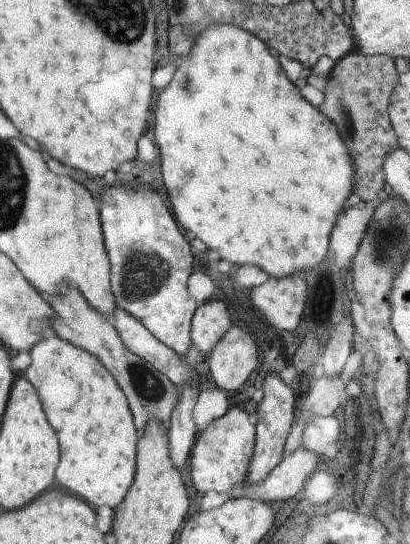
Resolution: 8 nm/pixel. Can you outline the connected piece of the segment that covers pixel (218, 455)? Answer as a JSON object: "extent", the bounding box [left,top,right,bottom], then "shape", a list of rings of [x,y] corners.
{"extent":[189,407,256,493],"shape":[[[243,407],[229,408],[223,417],[214,419],[204,430],[198,432],[189,459],[195,489],[199,493],[206,491],[223,493],[246,481],[255,440],[256,425],[249,421],[249,414],[243,410]]]}

